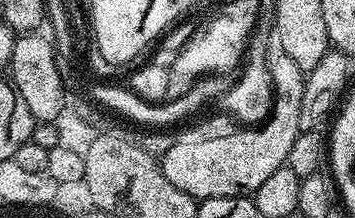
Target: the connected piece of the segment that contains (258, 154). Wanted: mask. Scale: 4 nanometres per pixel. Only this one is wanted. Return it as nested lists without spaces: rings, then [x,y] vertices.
[[[274,55],[268,60],[273,81],[273,107],[268,119],[258,126],[236,129],[227,137],[181,139],[171,144],[159,162],[162,173],[175,189],[183,189],[198,201],[211,197],[252,196],[275,169],[288,164],[291,145],[295,145],[295,137],[301,134],[299,105],[303,105],[306,72],[301,71],[291,57]]]

